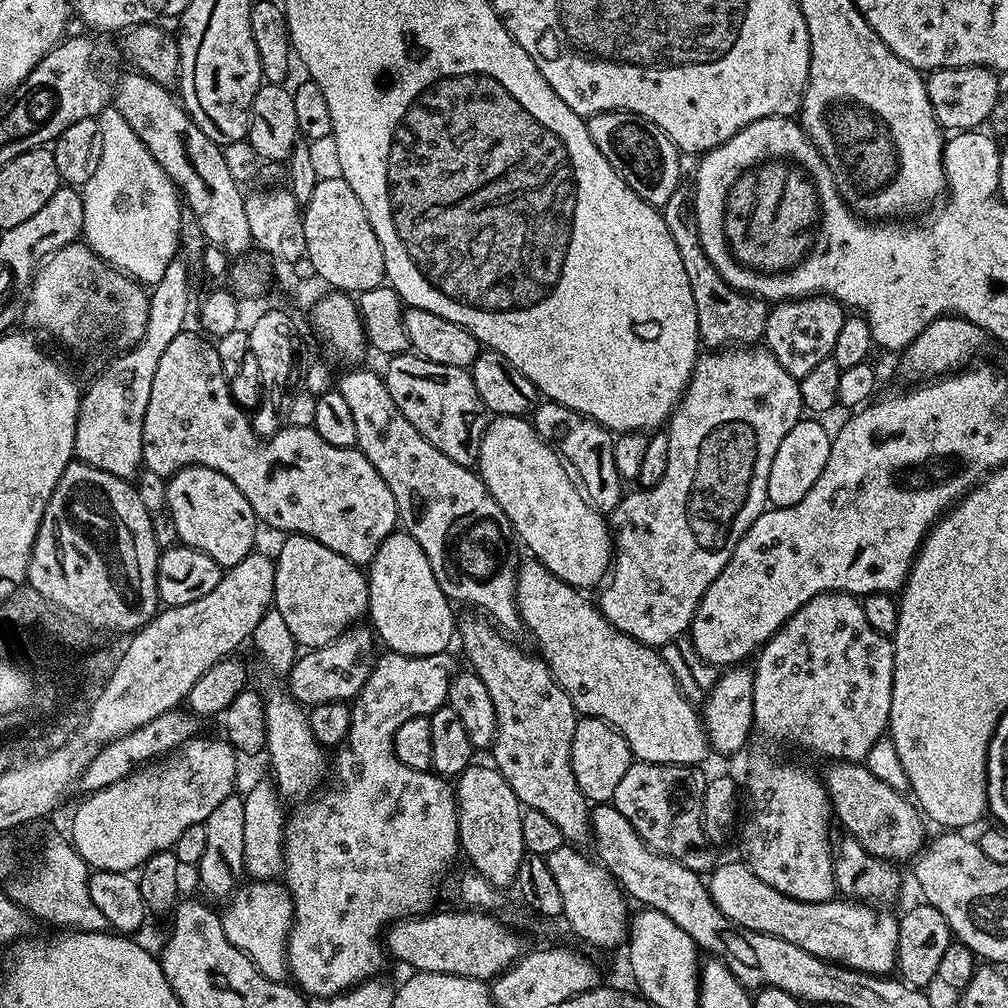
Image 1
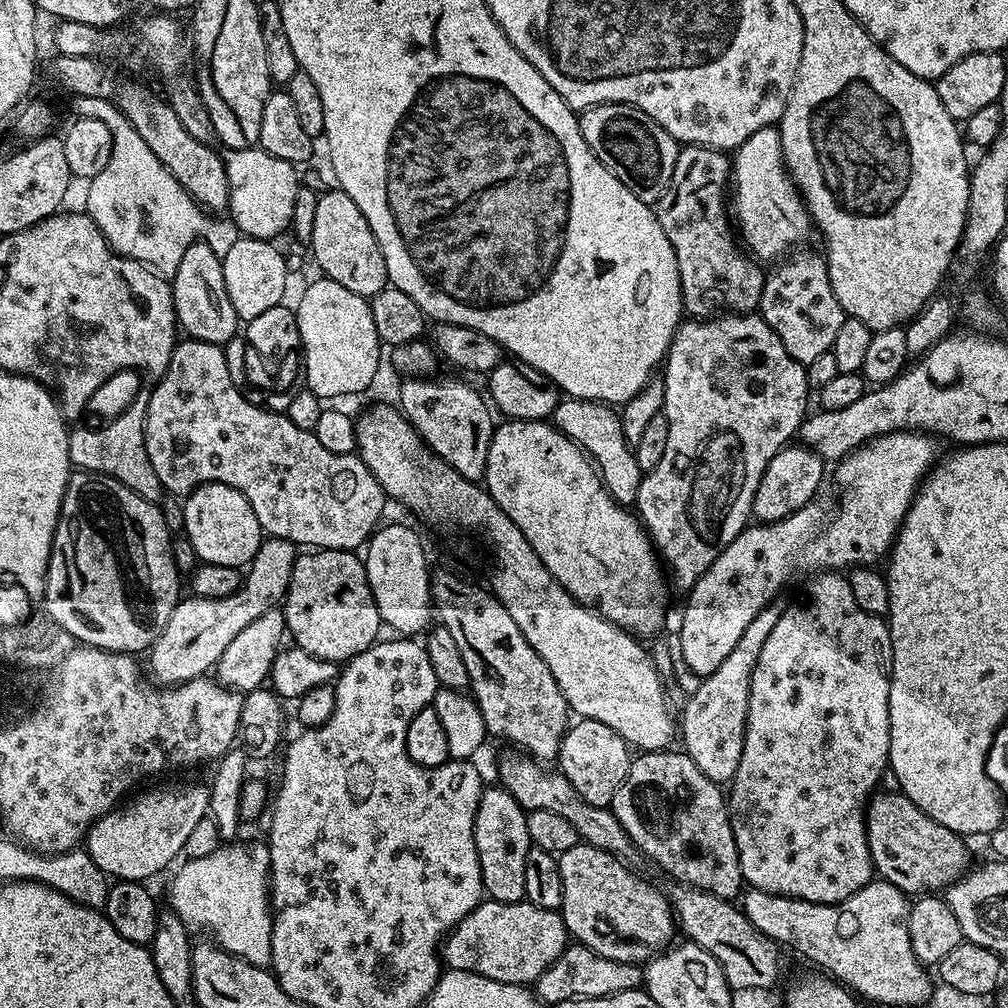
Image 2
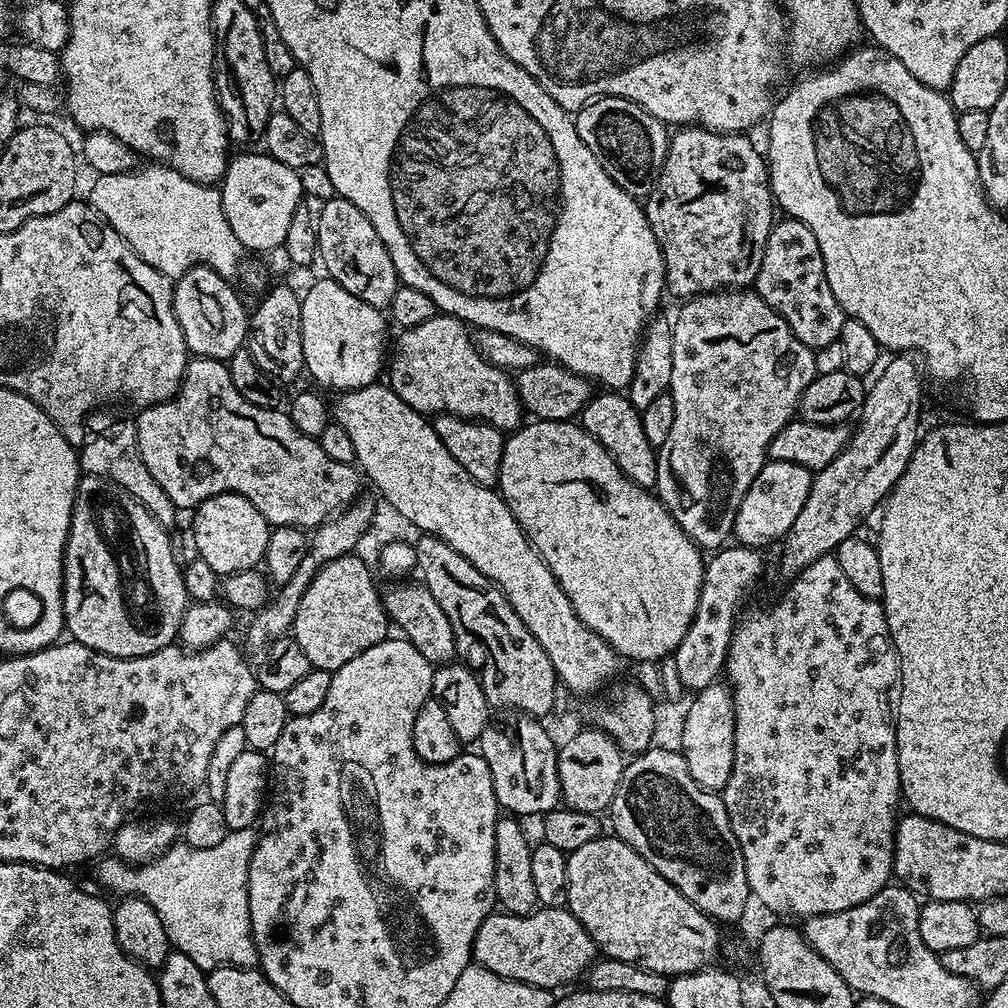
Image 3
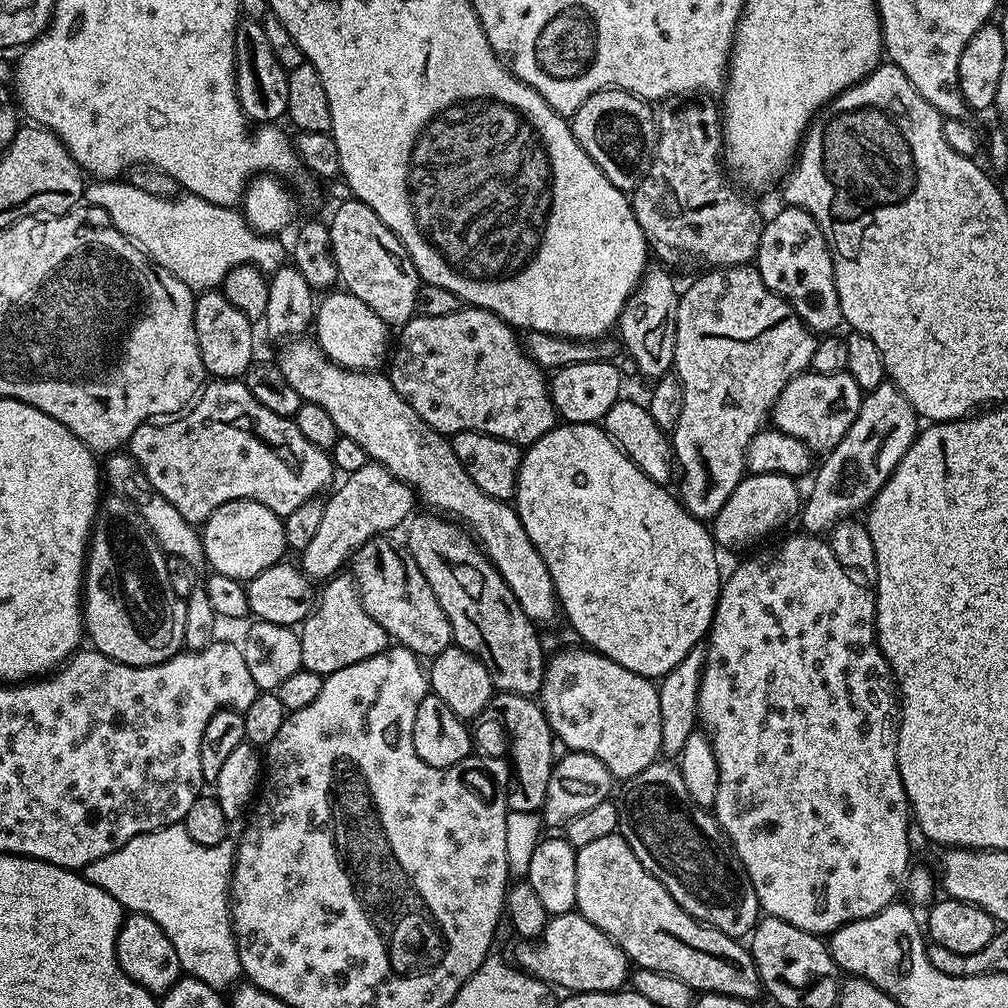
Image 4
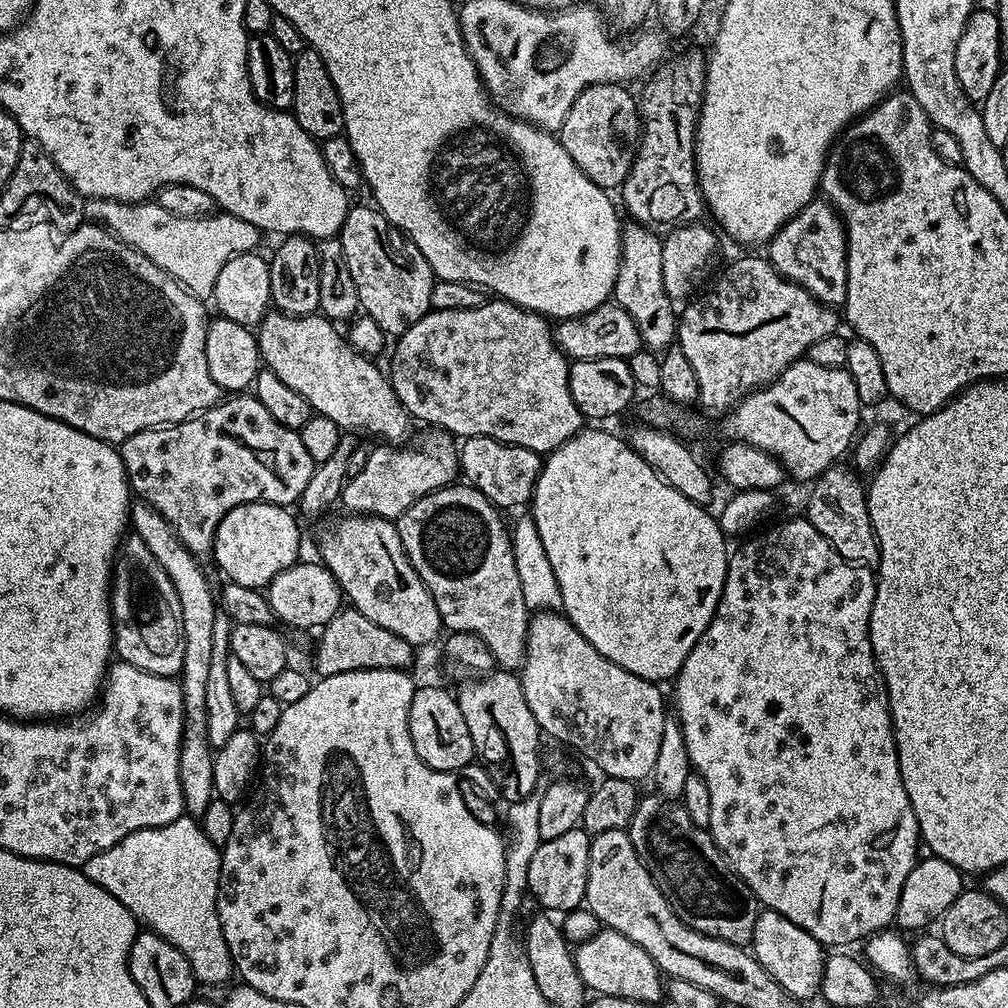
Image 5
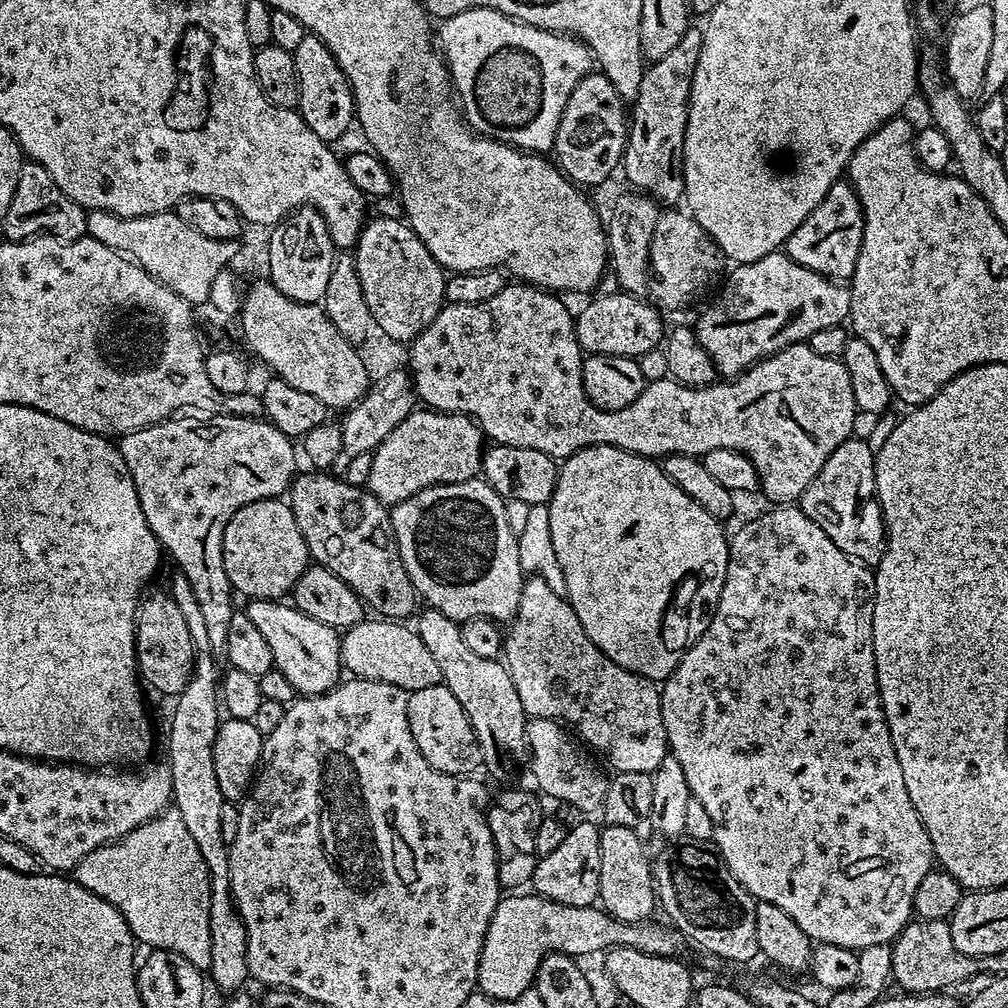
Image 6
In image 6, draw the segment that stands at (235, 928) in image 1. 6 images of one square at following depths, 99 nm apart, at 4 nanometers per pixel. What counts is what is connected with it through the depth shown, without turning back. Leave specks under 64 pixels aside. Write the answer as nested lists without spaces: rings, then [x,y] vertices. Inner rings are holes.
[[[175,806],[165,808],[159,816],[155,816],[153,820],[147,820],[142,826],[138,826],[133,832],[122,837],[121,840],[113,840],[111,844],[103,844],[90,854],[86,854],[86,858],[82,858],[82,862],[76,864],[74,879],[86,890],[98,894],[98,898],[114,905],[124,915],[129,930],[141,945],[144,943],[148,944],[149,949],[161,948],[170,950],[174,954],[182,954],[182,958],[186,958],[195,968],[201,970],[207,970],[210,966],[210,878],[208,877],[208,867],[198,846],[194,843],[194,837],[190,835],[190,830],[186,830],[186,825],[182,823],[182,814],[178,814]]]

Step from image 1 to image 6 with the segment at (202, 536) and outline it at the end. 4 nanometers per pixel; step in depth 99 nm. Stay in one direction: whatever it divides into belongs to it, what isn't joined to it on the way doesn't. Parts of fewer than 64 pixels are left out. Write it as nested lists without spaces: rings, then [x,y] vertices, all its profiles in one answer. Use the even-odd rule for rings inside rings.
[[[280,498],[255,500],[230,518],[224,531],[224,565],[233,589],[244,598],[274,600],[293,591],[309,567],[308,543],[292,513],[292,505]]]

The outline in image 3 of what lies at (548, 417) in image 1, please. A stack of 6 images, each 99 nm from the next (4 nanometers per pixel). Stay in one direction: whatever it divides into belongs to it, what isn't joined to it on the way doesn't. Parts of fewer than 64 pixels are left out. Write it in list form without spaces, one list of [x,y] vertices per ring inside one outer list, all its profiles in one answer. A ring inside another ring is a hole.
[[[604,390],[593,395],[587,406],[581,410],[578,423],[581,428],[590,433],[595,440],[602,442],[602,446],[614,458],[614,462],[638,486],[652,490],[655,489],[658,470],[656,469],[657,449],[646,442],[646,434],[642,431],[640,421],[641,409],[628,401],[627,395],[616,390]]]

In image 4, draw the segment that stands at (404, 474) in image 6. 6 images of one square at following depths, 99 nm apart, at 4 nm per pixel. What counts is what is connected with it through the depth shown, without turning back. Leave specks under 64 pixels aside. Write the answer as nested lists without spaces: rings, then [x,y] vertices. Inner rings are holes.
[[[369,462],[362,470],[354,470],[343,477],[340,489],[329,500],[323,501],[322,522],[315,531],[314,538],[299,553],[298,567],[312,582],[327,582],[349,563],[365,542],[388,534],[391,528],[413,515],[418,497],[409,484],[397,480],[390,470],[382,465]],[[405,519],[405,520],[404,520]],[[404,520],[404,521],[403,521]]]

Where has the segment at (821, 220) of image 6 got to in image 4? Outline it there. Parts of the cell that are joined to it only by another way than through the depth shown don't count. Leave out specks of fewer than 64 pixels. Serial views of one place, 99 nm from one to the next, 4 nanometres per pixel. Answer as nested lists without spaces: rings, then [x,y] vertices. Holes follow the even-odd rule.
[[[781,207],[777,216],[767,217],[758,242],[754,267],[762,274],[762,282],[778,294],[802,318],[811,332],[832,334],[841,327],[838,290],[834,282],[832,251],[818,222],[804,208]]]

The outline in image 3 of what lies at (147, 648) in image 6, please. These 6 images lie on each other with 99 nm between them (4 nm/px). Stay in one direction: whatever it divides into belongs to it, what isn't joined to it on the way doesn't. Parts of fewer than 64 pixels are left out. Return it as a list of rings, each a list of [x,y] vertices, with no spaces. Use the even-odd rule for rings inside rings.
[[[81,475],[64,551],[64,626],[75,643],[90,646],[102,654],[134,658],[167,648],[179,637],[180,623],[190,601],[168,535],[169,529],[163,528],[117,484],[103,476]]]

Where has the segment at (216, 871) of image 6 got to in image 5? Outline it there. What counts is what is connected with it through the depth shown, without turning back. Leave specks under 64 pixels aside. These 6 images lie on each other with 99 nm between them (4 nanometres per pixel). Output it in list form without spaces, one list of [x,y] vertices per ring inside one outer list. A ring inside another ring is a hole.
[[[139,498],[133,499],[132,506],[130,509],[130,528],[131,528],[131,531],[138,538],[142,538],[142,542],[146,542],[146,550],[150,550],[150,554],[154,554],[154,559],[157,560],[158,566],[162,566],[162,570],[166,570],[166,574],[170,578],[170,582],[174,582],[174,590],[178,594],[178,606],[182,606],[182,634],[184,635],[184,649],[182,650],[182,670],[180,671],[180,675],[178,677],[178,692],[179,692],[179,695],[180,695],[180,692],[182,695],[184,695],[184,737],[182,737],[181,740],[179,737],[179,740],[178,740],[178,755],[180,758],[180,761],[178,762],[178,772],[180,774],[180,781],[182,782],[182,794],[184,795],[184,811],[185,811],[185,813],[187,813],[187,815],[191,816],[193,818],[200,818],[200,817],[203,817],[204,812],[210,806],[210,802],[214,799],[214,789],[216,786],[216,765],[214,763],[214,749],[210,746],[210,742],[206,738],[206,677],[208,677],[210,674],[210,657],[212,655],[212,651],[214,650],[214,618],[216,617],[216,615],[218,615],[218,600],[217,600],[217,597],[215,596],[214,588],[213,588],[213,592],[212,592],[212,586],[208,582],[207,574],[204,573],[205,565],[203,563],[201,563],[201,561],[197,560],[197,558],[194,554],[190,554],[190,550],[186,550],[186,546],[182,546],[182,542],[178,538],[178,534],[174,534],[174,530],[170,526],[170,524],[168,522],[166,522],[166,518],[162,518],[162,514],[158,514],[158,510],[154,510],[154,506],[150,506],[149,504],[146,503],[146,501],[141,500]]]

